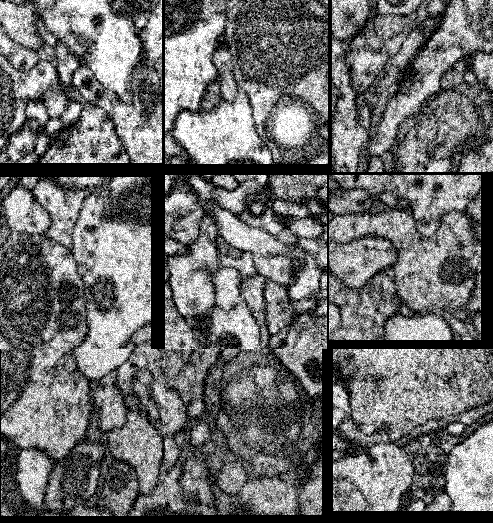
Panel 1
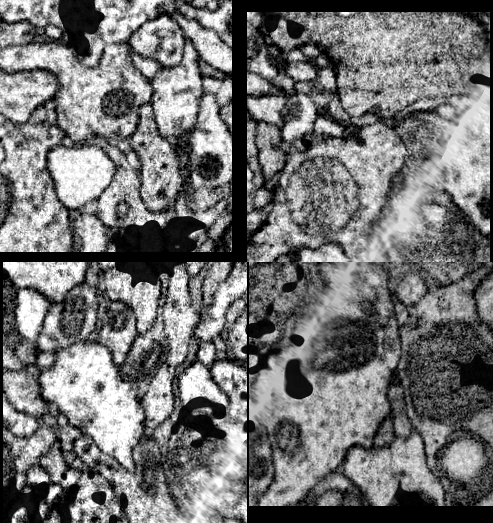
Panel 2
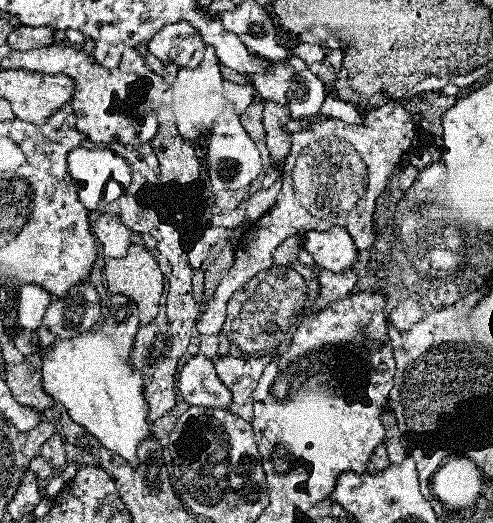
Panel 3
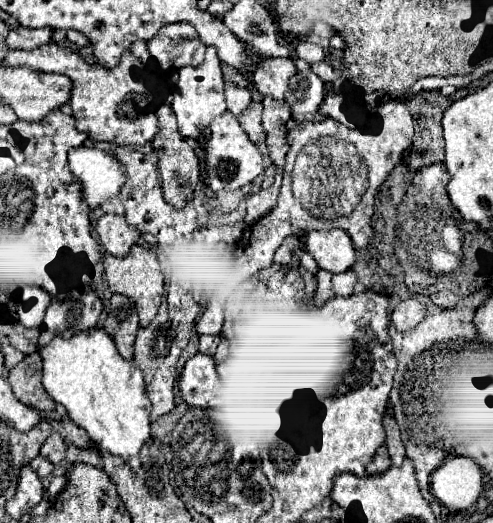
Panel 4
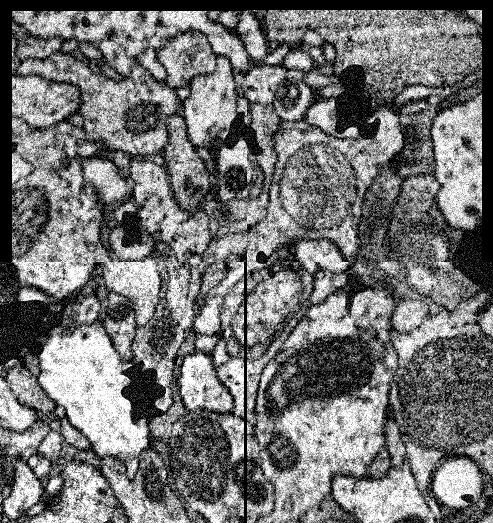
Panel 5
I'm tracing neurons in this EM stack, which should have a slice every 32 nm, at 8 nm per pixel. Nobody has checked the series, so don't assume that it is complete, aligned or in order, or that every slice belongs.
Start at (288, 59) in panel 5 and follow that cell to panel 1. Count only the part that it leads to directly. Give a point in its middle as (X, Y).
(310, 227)

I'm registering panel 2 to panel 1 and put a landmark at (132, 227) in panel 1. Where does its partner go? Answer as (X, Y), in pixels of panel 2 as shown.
(315, 373)

